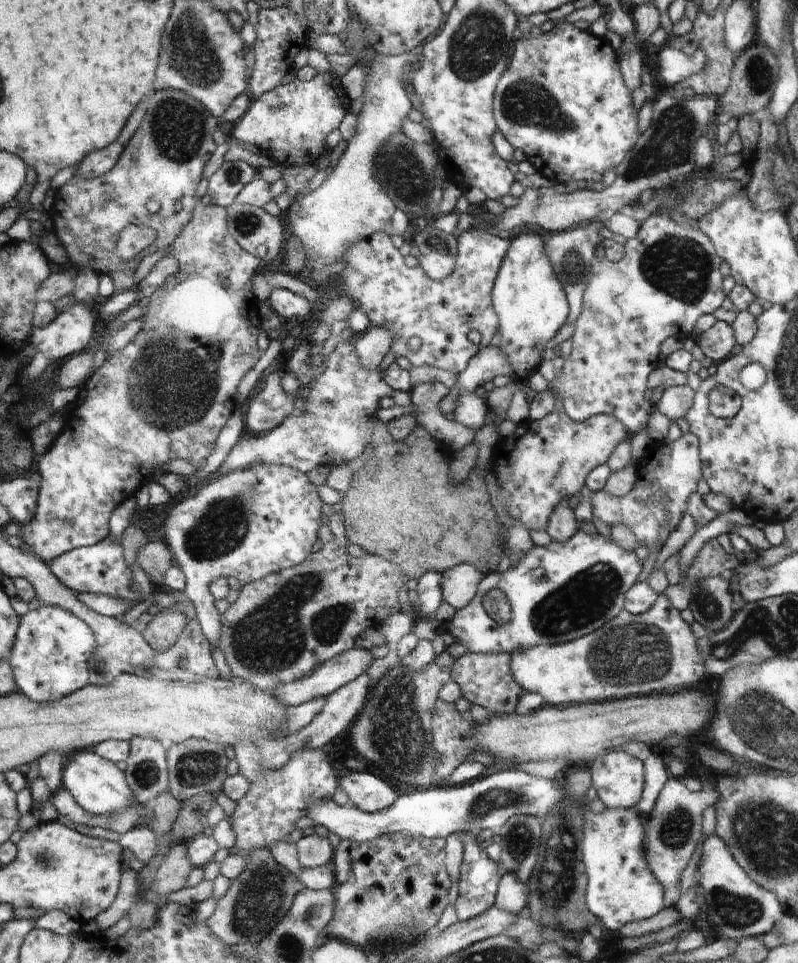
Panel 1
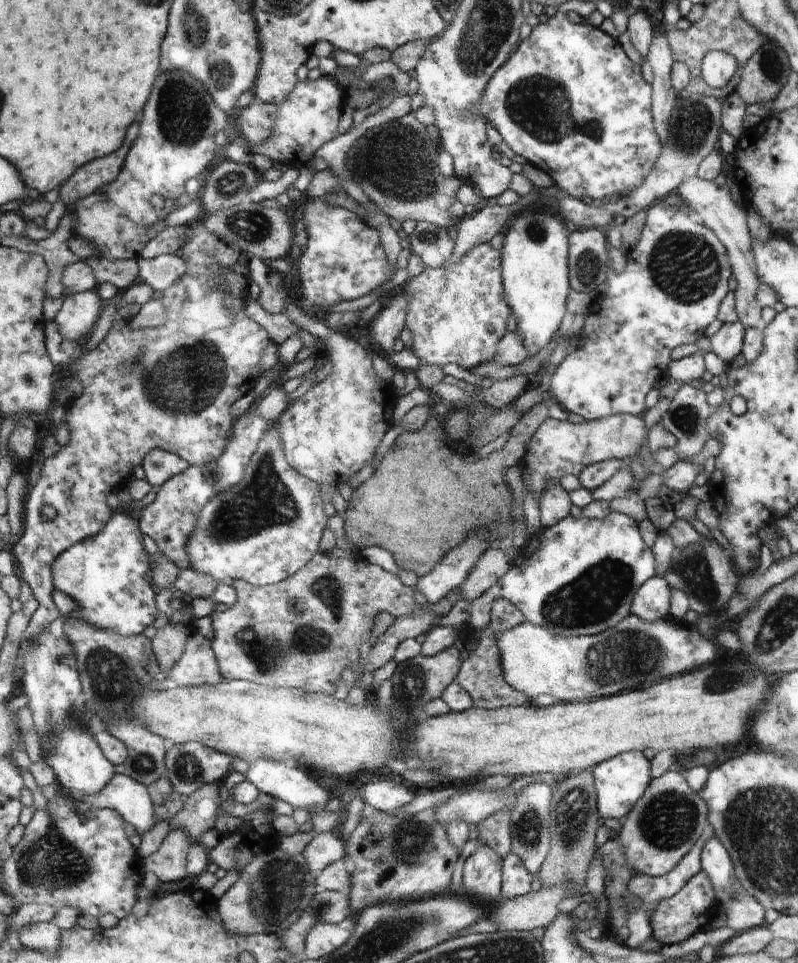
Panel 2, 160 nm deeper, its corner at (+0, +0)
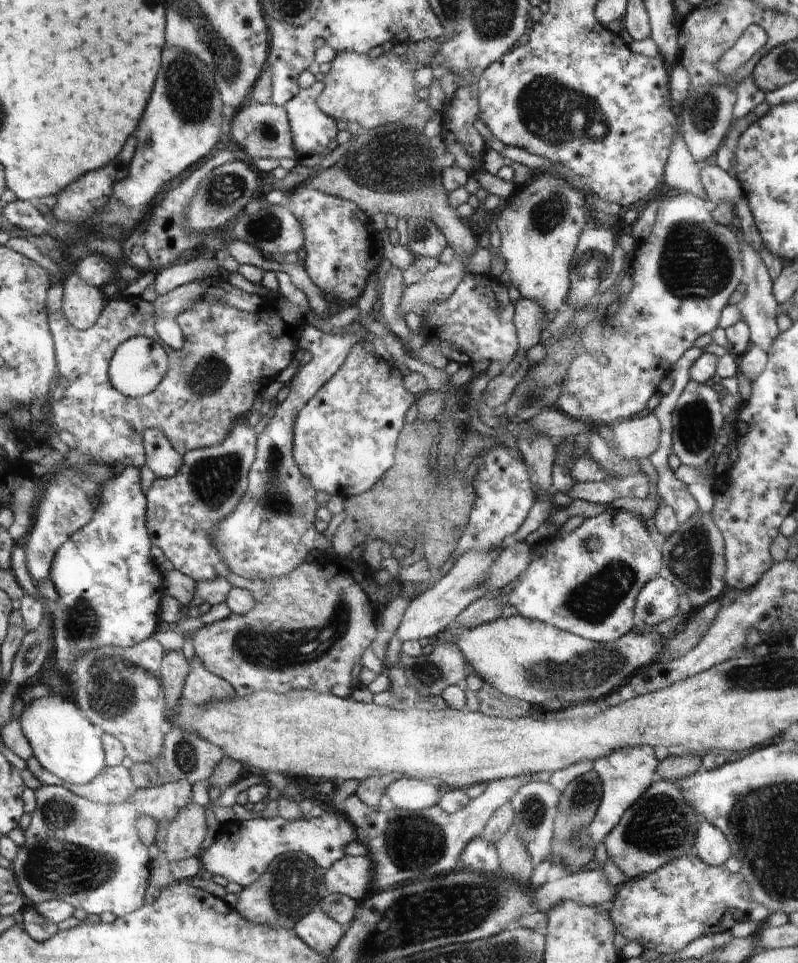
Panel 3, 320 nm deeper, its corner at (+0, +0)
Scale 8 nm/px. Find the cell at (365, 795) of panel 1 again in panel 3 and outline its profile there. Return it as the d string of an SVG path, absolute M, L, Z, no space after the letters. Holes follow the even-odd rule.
M402 778L390 782L384 792L384 804L408 811L425 810L438 805L441 786L435 780Z

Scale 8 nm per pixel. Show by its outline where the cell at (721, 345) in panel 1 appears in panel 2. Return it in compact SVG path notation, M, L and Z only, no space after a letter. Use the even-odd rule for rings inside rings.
M740 321L726 324L710 337L711 352L719 356L725 363L731 364L734 356L744 350L745 325Z

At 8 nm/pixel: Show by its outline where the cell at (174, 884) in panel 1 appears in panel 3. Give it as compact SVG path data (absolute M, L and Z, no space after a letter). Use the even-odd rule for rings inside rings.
M194 802L186 804L168 826L165 849L169 864L200 852L200 844L206 836L206 812Z

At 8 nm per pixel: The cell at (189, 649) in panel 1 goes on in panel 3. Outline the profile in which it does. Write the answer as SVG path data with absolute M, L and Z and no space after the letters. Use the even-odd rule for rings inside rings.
M194 654L190 664L188 676L184 680L182 690L183 700L195 706L204 706L214 700L226 700L226 698L235 698L233 689L216 674L208 672L200 658Z

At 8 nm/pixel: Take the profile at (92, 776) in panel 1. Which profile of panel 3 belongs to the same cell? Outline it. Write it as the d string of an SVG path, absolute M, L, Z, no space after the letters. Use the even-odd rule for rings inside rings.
M50 694L24 705L24 712L18 718L39 764L63 783L76 785L91 782L105 768L103 739L80 710L66 694Z

